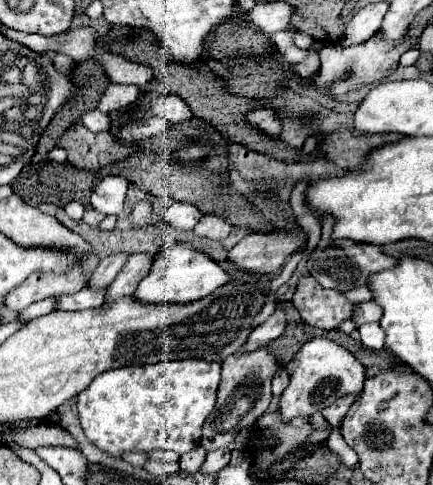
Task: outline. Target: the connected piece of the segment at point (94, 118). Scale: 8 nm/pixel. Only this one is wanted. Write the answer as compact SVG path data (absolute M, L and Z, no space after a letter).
M84 110L84 114L80 116L80 120L82 120L82 124L84 124L88 130L92 130L92 132L108 130L108 126L110 126L108 116L106 116L104 112L100 112L100 110Z

